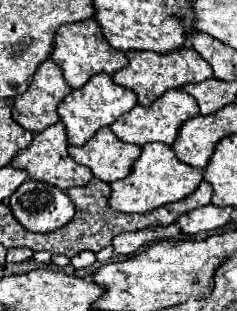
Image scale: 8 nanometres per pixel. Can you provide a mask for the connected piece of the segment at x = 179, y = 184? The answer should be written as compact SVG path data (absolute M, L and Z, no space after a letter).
M144 144L142 154L136 158L132 172L120 180L110 182L112 194L108 198L108 204L118 212L148 212L158 206L178 202L186 196L190 196L202 180L202 172L198 168L192 168L184 162L180 162L172 148L166 144Z

